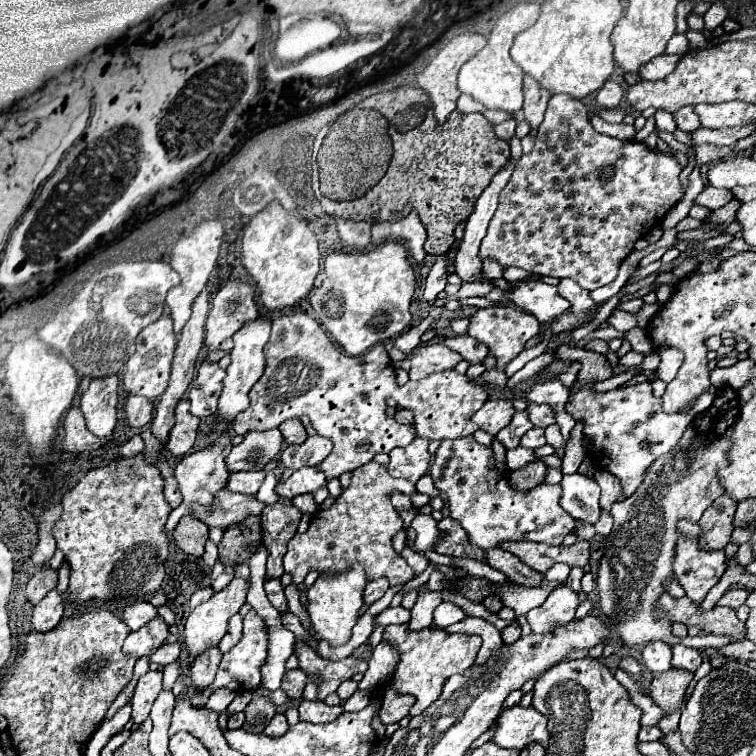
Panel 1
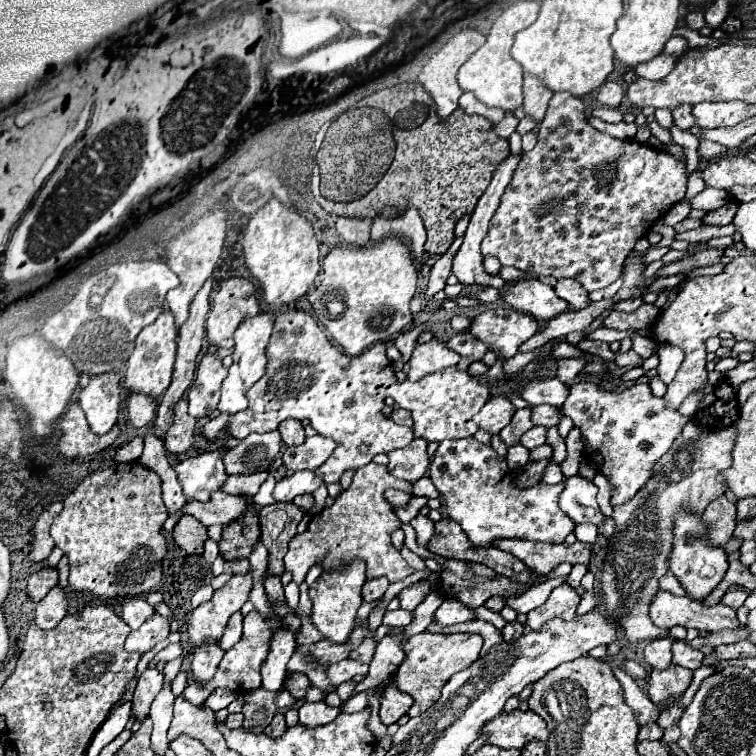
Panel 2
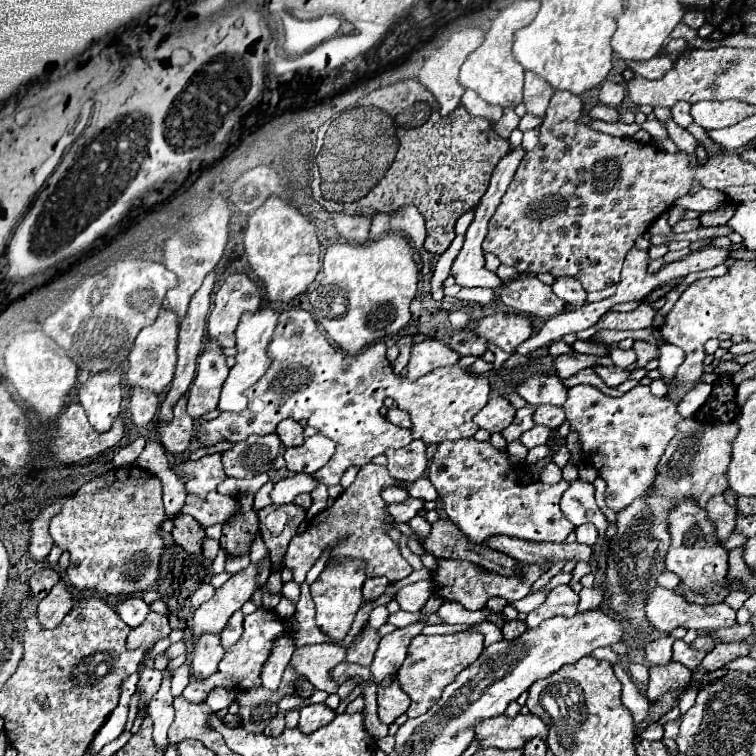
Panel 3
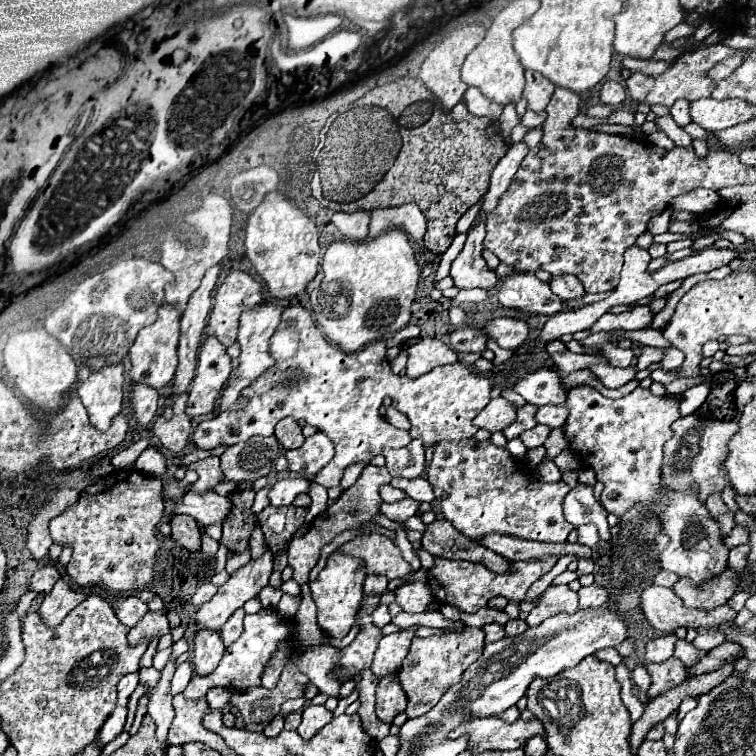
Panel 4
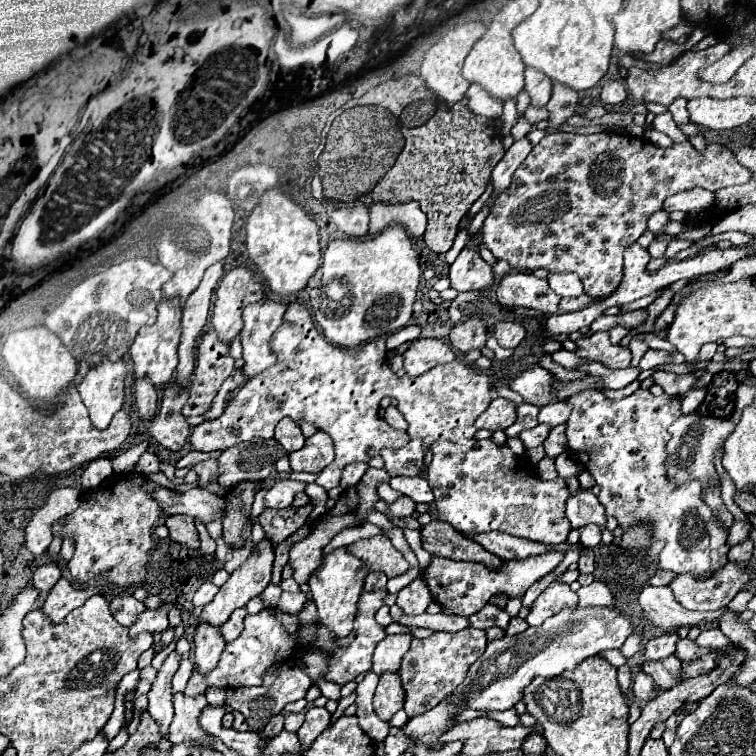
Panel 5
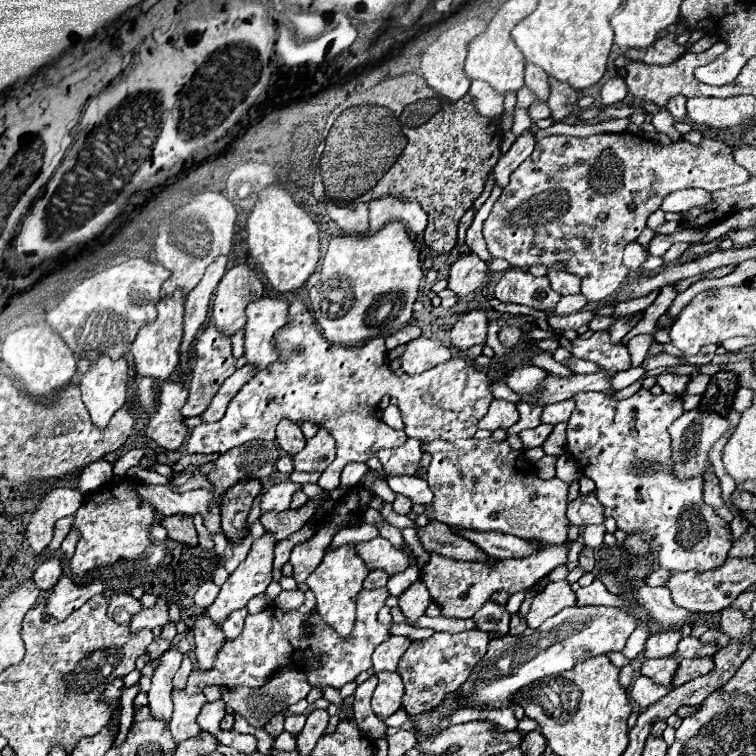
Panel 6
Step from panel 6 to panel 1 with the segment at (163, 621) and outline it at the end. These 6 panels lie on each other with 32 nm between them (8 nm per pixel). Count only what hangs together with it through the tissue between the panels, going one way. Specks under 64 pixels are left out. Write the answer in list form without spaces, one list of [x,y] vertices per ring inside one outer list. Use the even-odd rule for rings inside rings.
[[[154,618],[144,628],[128,634],[122,652],[136,656],[136,658],[152,656],[154,650],[166,640],[166,636],[168,636],[166,622],[162,618]]]

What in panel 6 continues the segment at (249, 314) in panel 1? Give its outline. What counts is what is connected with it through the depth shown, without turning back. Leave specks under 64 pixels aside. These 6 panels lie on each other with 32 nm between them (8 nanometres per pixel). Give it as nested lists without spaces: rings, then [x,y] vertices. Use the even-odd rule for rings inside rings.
[[[238,264],[224,274],[214,294],[212,324],[224,336],[234,336],[244,328],[244,310],[252,300],[264,296],[264,284],[258,272],[246,264]]]

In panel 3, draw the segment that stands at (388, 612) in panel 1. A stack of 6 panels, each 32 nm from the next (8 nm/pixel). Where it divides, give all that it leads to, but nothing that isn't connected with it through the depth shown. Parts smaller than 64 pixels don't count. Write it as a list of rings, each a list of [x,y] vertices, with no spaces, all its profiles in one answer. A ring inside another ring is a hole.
[[[398,610],[398,612],[394,612],[394,614],[390,614],[390,616],[388,616],[386,624],[392,624],[392,626],[396,626],[396,628],[404,628],[404,626],[408,626],[408,624],[416,622],[418,618],[420,618],[418,614],[410,614],[410,612]]]

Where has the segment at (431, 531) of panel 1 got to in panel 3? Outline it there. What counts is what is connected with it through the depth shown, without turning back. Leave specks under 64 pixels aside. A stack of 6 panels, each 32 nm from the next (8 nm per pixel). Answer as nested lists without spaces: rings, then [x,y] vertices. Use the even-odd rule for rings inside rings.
[[[414,516],[408,524],[410,524],[410,528],[418,534],[418,542],[420,542],[420,544],[424,544],[422,540],[426,540],[426,538],[428,538],[428,532],[432,530],[432,524],[430,524],[424,516]]]

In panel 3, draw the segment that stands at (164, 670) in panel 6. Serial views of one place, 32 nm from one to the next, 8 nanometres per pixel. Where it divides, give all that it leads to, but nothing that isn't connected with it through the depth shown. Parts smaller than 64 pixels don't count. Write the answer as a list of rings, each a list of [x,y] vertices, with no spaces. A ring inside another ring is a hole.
[[[164,674],[162,686],[160,690],[154,694],[154,698],[148,704],[148,716],[154,720],[154,744],[160,752],[164,752],[168,748],[168,740],[166,740],[166,732],[174,720],[174,708],[172,708],[172,692],[170,692],[170,676]]]

